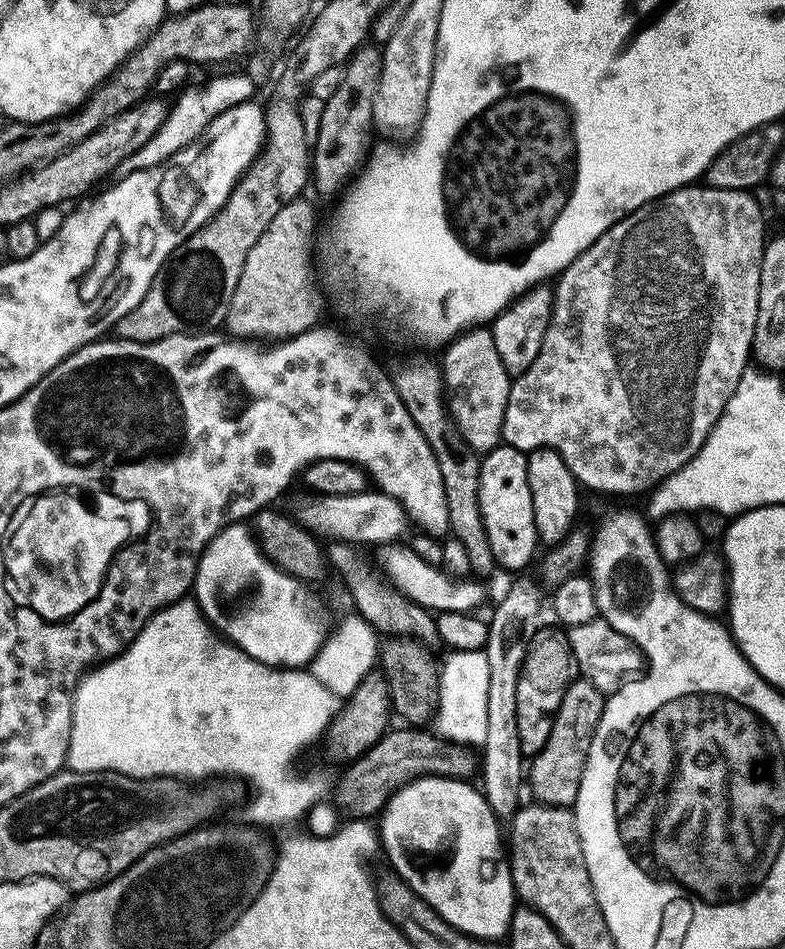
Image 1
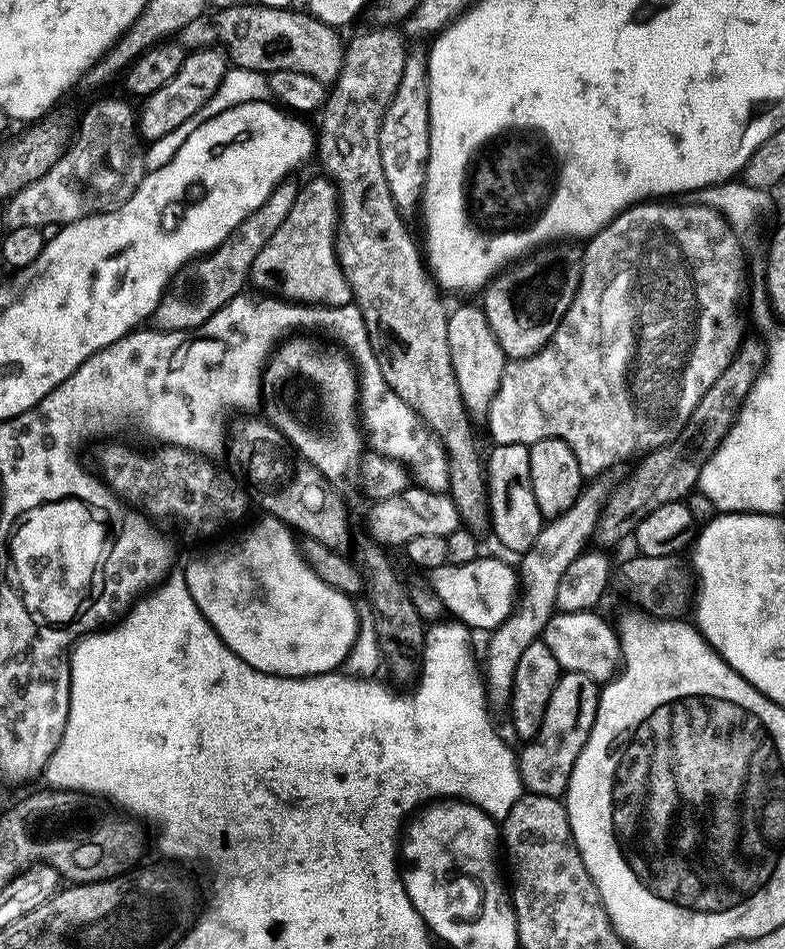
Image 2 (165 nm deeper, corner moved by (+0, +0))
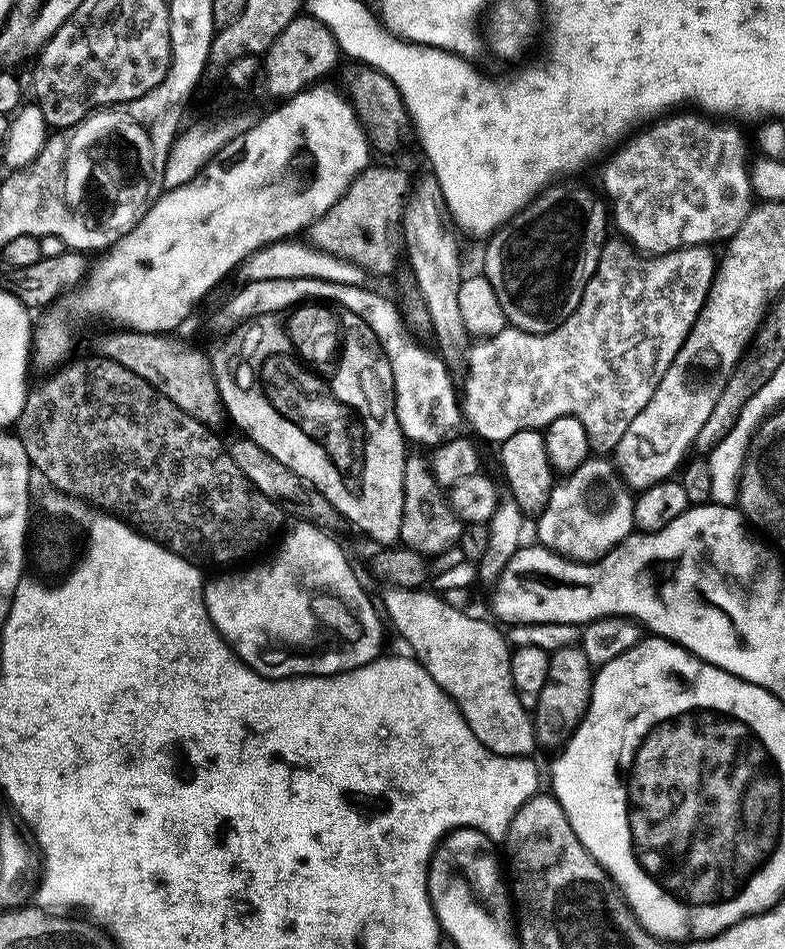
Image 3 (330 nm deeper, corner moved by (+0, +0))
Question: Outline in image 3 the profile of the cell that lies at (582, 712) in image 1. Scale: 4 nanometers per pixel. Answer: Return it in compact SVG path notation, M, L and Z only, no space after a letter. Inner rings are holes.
M583 647L563 648L548 657L550 670L548 681L538 698L534 709L534 727L537 745L553 750L559 749L576 730L577 724L588 709L588 699L592 697L594 665L586 658Z

